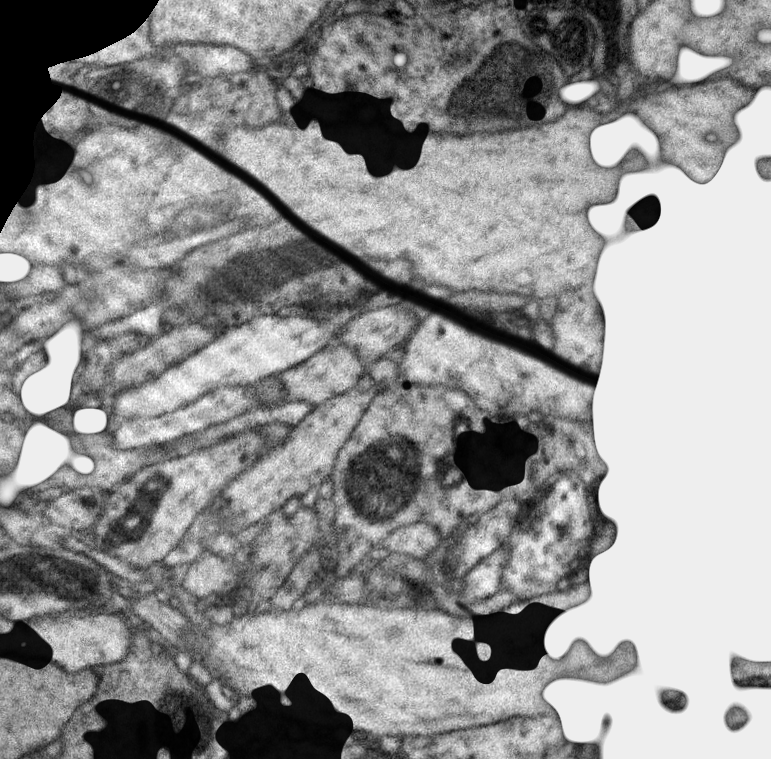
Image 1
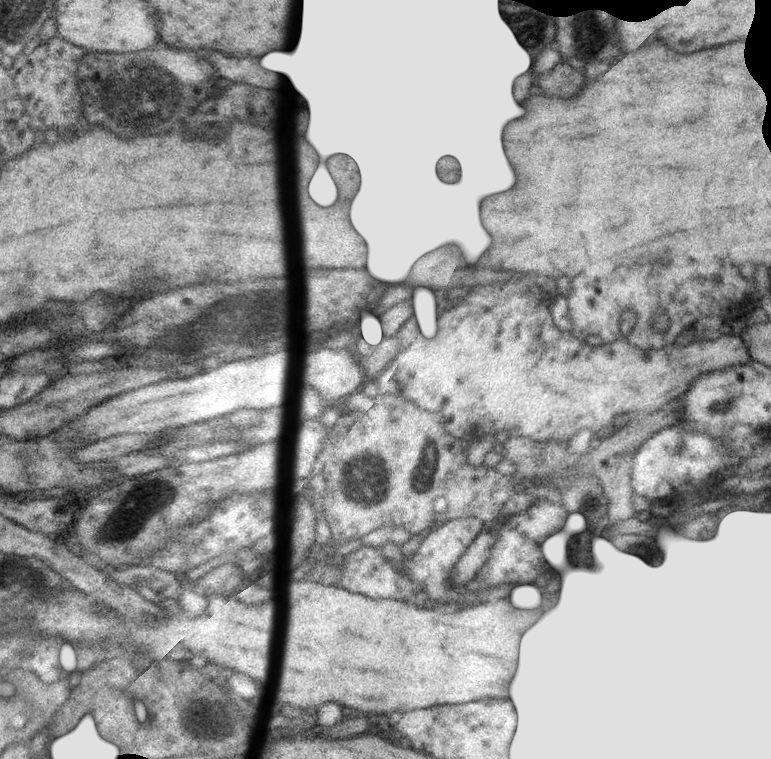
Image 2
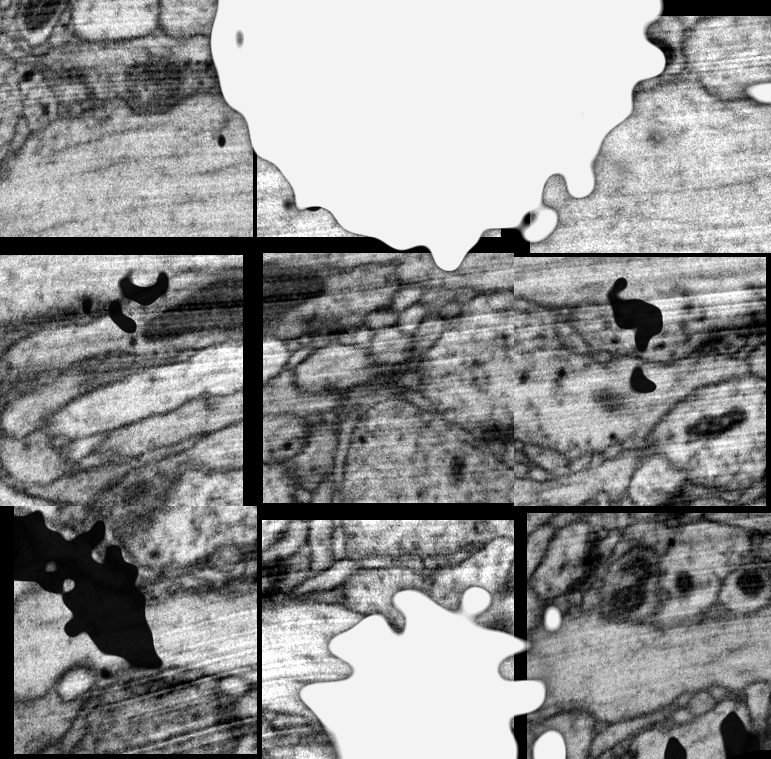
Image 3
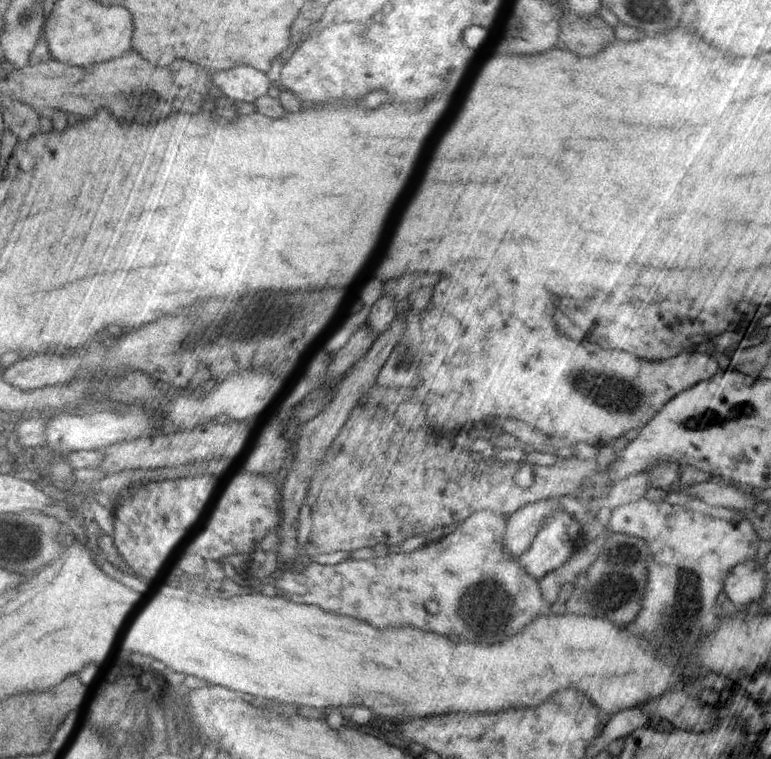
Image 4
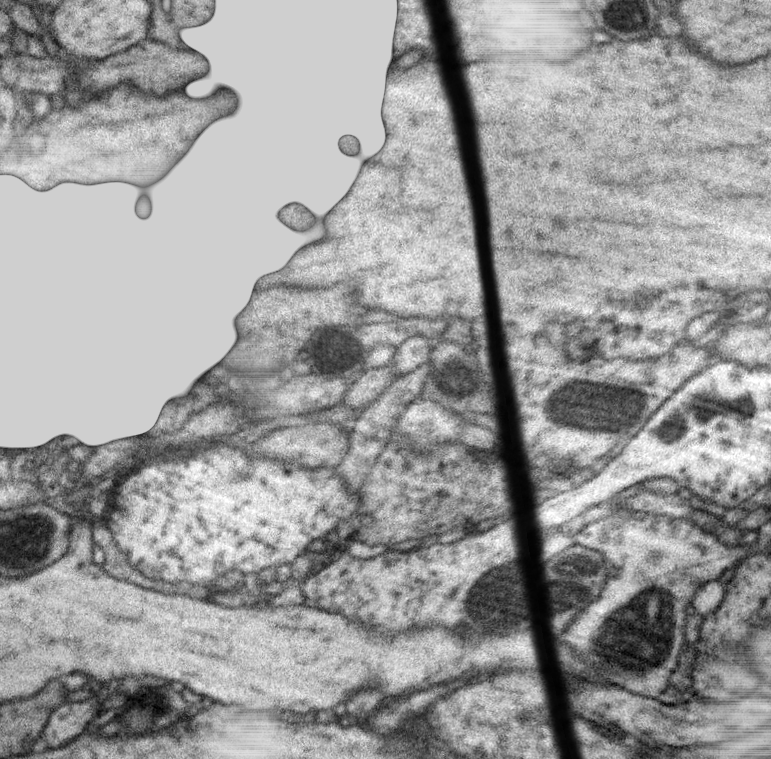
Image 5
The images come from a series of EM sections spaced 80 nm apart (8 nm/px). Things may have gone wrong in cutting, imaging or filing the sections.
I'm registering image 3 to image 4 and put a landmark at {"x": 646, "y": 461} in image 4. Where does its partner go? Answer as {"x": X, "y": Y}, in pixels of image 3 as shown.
{"x": 640, "y": 474}

